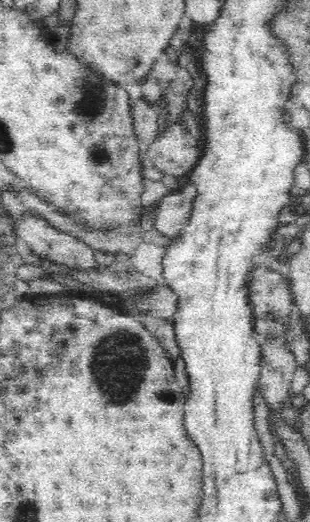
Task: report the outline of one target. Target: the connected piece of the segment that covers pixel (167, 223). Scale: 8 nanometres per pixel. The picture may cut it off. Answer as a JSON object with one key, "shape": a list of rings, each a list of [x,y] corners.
{"shape":[[[171,192],[160,199],[156,216],[153,216],[148,225],[155,227],[163,236],[174,239],[180,235],[182,229],[190,223],[194,197],[182,197],[177,192]]]}

